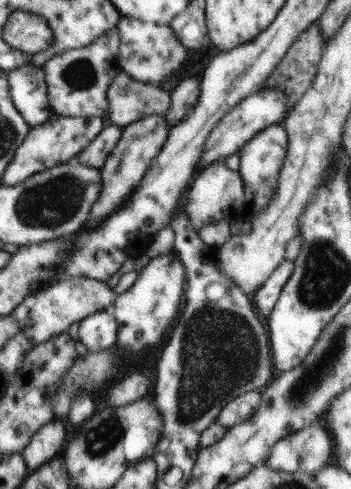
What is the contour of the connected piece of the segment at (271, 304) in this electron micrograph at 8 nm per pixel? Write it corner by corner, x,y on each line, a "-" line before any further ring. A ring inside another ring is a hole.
286,259
275,271
273,275
260,287
252,296
252,303
256,314
262,320
266,320
274,310
278,302
280,293
284,285
288,282
295,267
294,260

